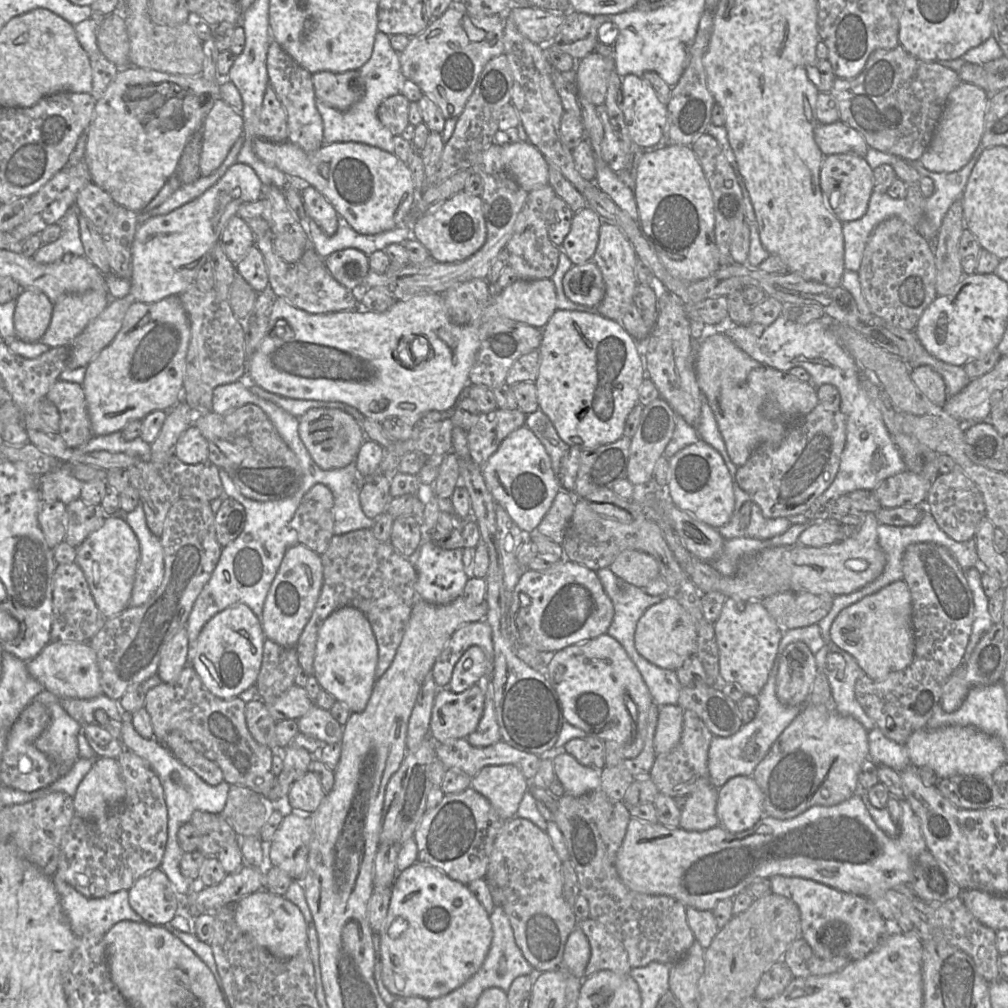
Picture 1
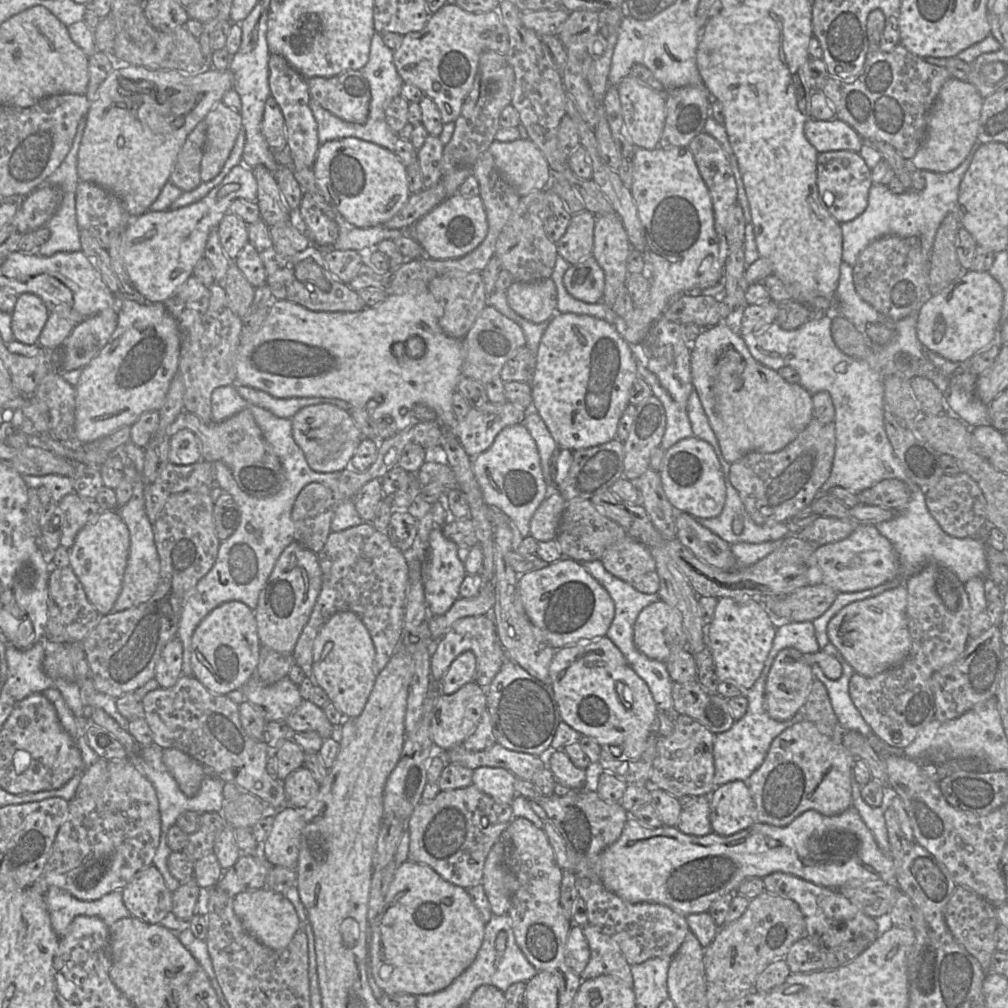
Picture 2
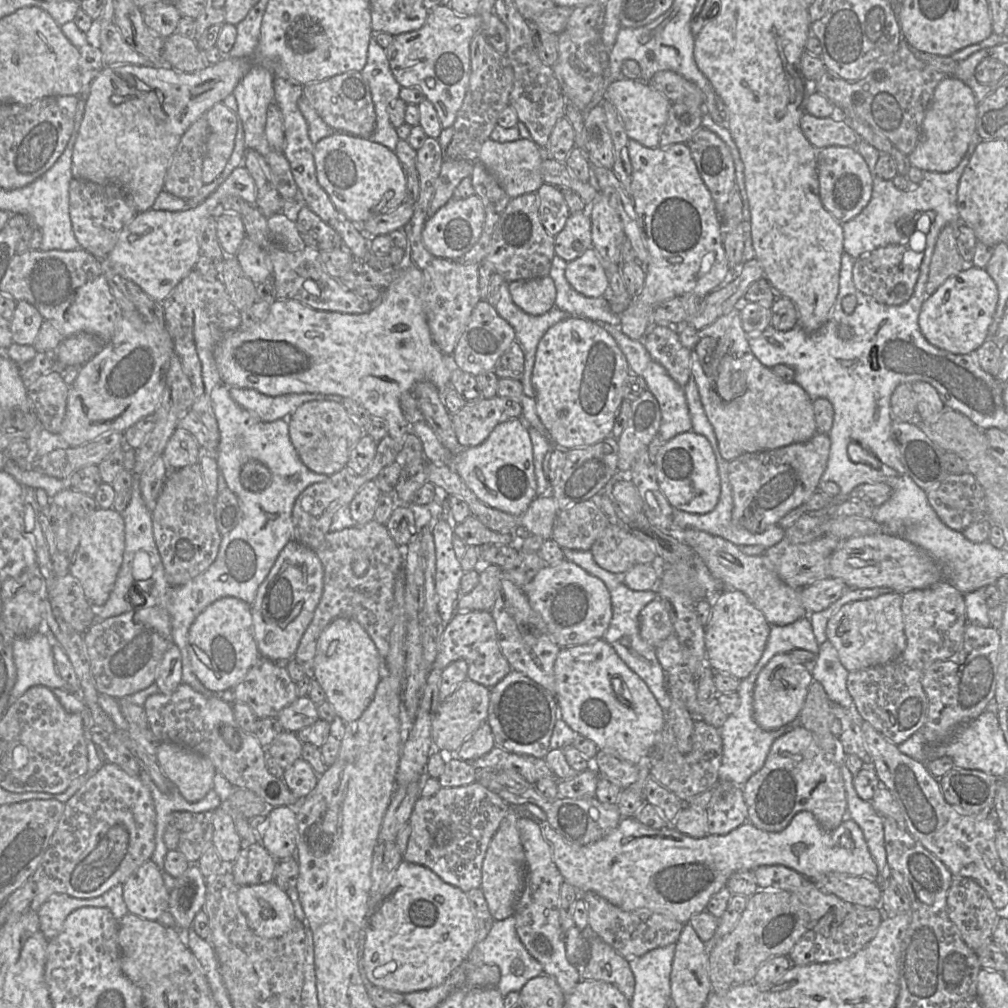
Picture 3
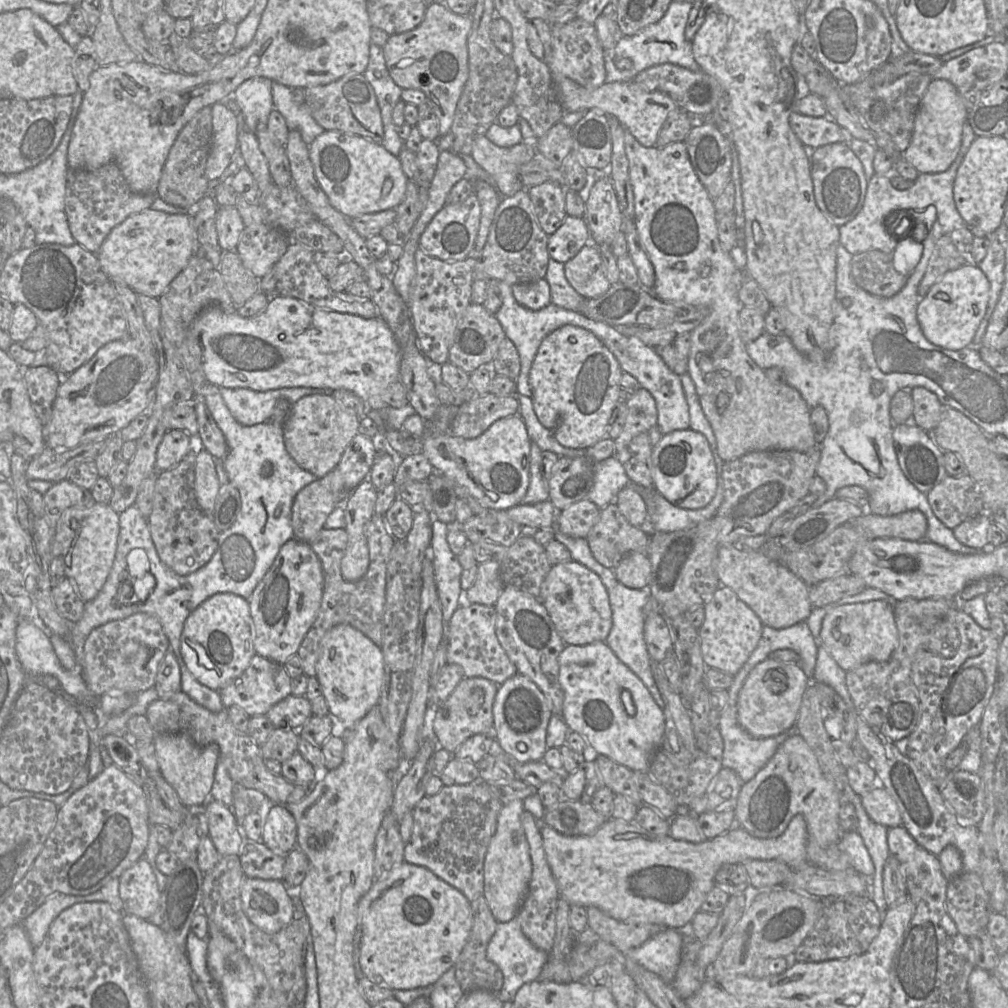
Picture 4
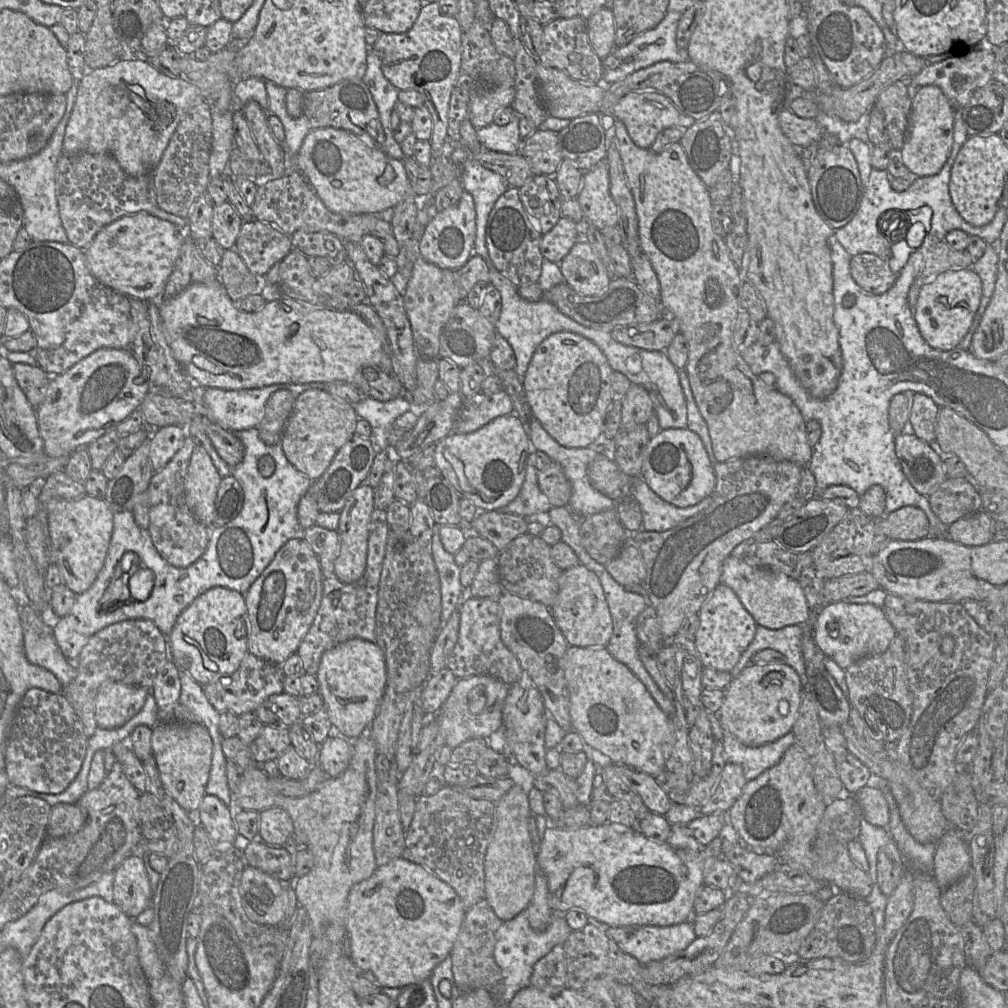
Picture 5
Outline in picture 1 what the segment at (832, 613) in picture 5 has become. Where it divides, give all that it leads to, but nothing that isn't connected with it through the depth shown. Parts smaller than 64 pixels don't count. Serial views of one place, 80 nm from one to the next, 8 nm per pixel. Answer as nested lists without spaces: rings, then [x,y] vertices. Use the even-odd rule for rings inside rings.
[[[905,580],[893,582],[843,609],[830,628],[831,641],[848,652],[873,680],[907,668],[914,657],[912,599]]]

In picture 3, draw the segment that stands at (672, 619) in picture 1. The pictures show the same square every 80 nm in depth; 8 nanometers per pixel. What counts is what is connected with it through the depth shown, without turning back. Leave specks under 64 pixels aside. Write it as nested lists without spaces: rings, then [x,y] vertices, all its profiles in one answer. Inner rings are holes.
[[[660,599],[651,601],[642,609],[639,630],[641,637],[655,648],[675,633],[669,612]]]

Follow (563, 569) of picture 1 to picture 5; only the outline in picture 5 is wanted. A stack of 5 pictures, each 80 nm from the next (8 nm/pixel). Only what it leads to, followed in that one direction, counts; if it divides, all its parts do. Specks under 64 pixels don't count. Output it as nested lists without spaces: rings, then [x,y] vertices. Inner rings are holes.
[[[578,563],[562,571],[559,591],[550,611],[569,646],[607,647],[613,630],[611,614],[597,575],[584,565]]]

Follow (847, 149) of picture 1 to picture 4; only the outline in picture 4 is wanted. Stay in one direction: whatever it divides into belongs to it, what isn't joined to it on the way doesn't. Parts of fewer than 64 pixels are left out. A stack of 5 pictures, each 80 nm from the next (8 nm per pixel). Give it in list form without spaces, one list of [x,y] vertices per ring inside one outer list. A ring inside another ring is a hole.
[[[794,111],[789,116],[789,124],[808,150],[815,150],[830,143],[845,143],[847,139],[848,131],[839,126],[829,115],[811,117]]]

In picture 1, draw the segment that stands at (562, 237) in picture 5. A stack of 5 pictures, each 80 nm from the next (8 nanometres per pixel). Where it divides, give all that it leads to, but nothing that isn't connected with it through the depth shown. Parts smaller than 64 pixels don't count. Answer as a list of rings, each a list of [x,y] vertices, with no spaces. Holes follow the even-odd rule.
[[[588,206],[574,213],[570,231],[560,247],[573,265],[593,260],[602,223],[599,215]]]

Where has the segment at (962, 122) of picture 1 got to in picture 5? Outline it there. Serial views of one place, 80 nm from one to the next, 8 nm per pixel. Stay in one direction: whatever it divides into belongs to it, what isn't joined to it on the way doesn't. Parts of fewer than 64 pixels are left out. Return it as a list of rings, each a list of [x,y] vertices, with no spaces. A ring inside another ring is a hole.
[[[935,85],[918,88],[912,102],[906,139],[900,155],[904,165],[917,177],[937,174],[947,161],[953,145],[955,109]]]

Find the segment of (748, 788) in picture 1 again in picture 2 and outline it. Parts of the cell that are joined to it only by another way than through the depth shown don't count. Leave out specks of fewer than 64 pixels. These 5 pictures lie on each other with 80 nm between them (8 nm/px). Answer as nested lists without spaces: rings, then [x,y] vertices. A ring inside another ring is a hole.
[[[735,780],[715,787],[709,800],[712,832],[716,834],[729,836],[759,822],[745,781]]]

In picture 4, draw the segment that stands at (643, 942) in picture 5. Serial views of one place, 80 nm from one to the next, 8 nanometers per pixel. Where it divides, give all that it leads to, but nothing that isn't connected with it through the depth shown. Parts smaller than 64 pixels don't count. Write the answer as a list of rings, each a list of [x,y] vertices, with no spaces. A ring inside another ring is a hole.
[[[670,928],[654,934],[640,947],[627,951],[626,955],[673,986],[682,949],[681,931]]]

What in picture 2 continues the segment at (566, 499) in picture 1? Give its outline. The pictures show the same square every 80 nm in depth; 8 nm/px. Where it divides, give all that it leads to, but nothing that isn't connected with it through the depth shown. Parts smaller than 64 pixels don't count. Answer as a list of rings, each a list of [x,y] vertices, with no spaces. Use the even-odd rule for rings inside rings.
[[[559,491],[549,492],[530,519],[530,536],[538,542],[555,540],[566,505]]]

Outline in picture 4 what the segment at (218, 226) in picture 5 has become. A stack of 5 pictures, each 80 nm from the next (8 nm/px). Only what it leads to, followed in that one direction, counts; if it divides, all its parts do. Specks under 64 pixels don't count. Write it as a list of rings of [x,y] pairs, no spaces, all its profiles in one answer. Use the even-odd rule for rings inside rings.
[[[219,207],[216,213],[218,245],[223,251],[235,251],[245,228],[242,217],[234,207]]]

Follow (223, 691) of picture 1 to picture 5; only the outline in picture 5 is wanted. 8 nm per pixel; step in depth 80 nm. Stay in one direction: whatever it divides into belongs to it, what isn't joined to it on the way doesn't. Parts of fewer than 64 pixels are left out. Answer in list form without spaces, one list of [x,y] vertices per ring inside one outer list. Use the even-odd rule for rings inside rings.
[[[216,586],[196,597],[166,636],[169,658],[196,682],[206,685],[235,672],[248,652],[250,621],[244,594]]]

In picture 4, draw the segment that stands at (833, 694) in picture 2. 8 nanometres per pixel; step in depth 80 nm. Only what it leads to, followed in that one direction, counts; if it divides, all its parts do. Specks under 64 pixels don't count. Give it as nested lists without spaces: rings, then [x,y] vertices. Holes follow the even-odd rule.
[[[818,647],[817,660],[813,673],[813,682],[821,682],[832,687],[844,700],[851,711],[856,711],[846,684],[847,672],[843,670],[825,647]]]

